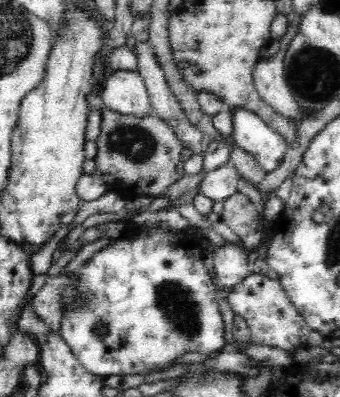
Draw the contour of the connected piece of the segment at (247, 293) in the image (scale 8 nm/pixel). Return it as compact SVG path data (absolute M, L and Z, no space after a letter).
M252 273L229 289L228 298L231 310L248 323L253 344L274 347L286 352L290 352L296 346L306 345L306 338L301 335L304 323L297 318L298 312L278 280Z

